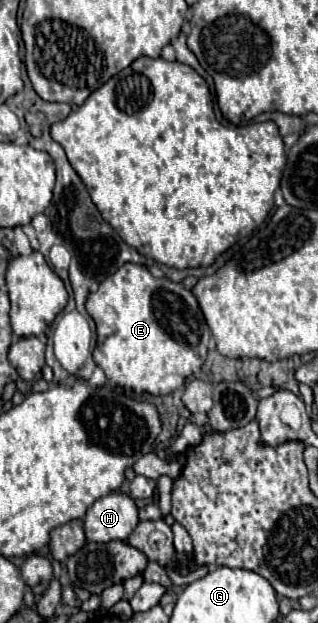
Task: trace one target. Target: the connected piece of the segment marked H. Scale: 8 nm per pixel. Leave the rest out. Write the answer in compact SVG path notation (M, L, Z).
M106 494L98 498L84 516L84 532L88 540L110 542L126 540L138 524L138 510L126 494Z

